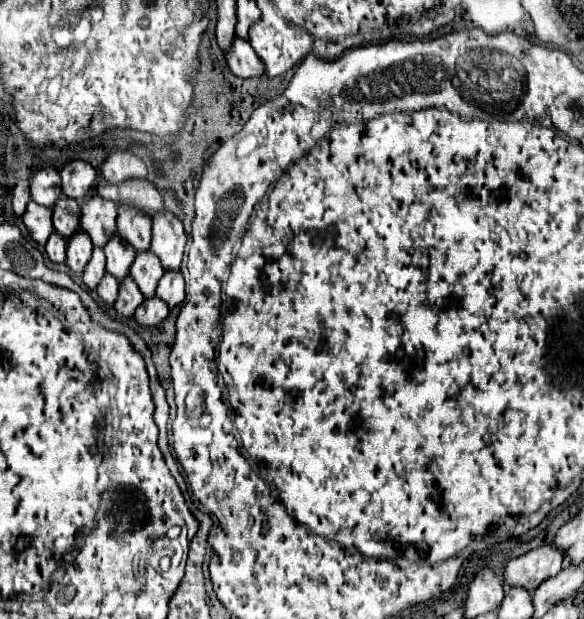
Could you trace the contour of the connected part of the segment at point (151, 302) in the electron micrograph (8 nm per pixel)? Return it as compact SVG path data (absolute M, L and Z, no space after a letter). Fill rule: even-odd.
M157 296L143 300L143 304L135 312L135 320L145 328L157 328L167 316L169 316L167 304Z

